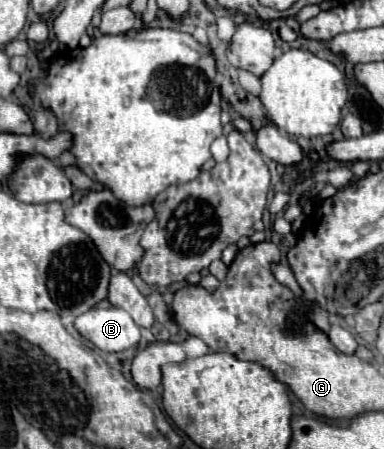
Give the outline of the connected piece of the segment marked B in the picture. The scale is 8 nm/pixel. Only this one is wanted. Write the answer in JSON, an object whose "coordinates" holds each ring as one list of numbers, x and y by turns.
{"coordinates":[[93,307,75,319,75,327,97,349,107,353,125,351,139,343,139,327,123,309]]}

